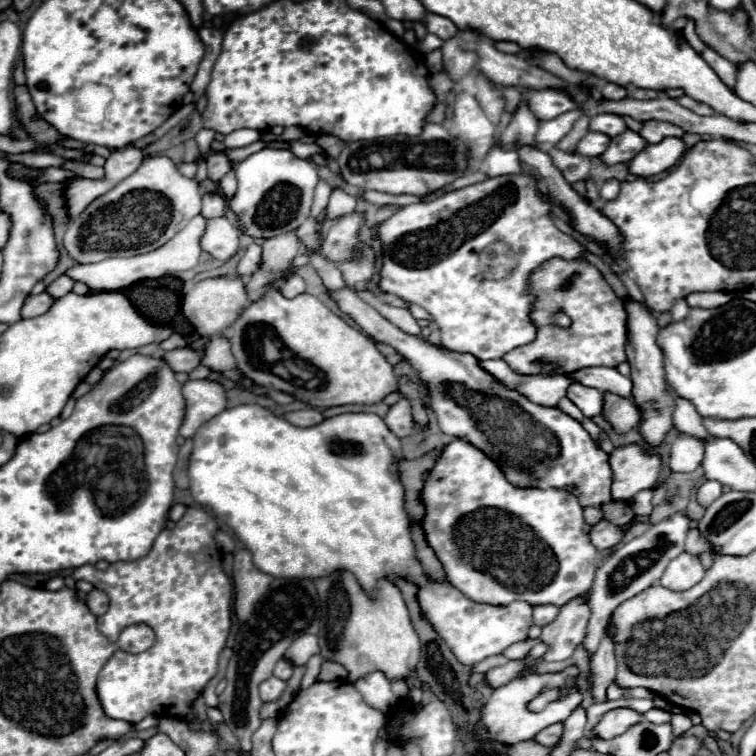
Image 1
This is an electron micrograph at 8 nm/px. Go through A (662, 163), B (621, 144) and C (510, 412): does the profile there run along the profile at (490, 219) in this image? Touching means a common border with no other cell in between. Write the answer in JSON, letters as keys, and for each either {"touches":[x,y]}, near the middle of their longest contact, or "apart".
{"A":"apart","B":"apart","C":{"touches":[462,351]}}

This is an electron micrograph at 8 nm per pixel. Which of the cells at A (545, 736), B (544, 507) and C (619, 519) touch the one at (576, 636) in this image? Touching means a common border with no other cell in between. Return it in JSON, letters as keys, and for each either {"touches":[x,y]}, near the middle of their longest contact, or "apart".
{"A":"apart","B":{"touches":[572,599]},"C":"apart"}

